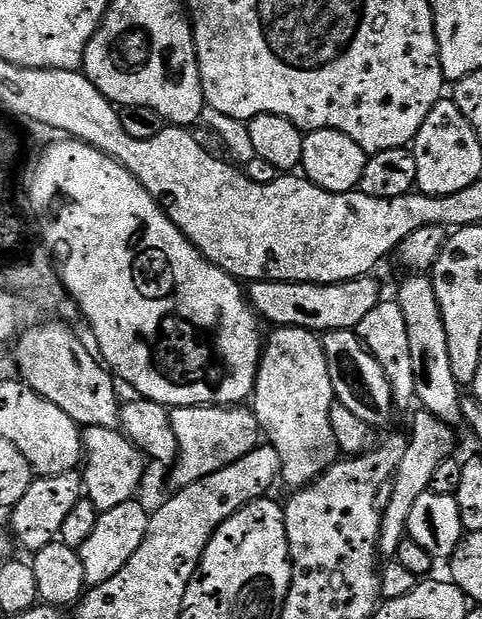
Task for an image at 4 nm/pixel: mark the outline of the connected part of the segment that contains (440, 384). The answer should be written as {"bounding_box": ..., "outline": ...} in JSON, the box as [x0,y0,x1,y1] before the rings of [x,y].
{"bounding_box":[397,274,464,426],"outline":[[[411,274],[411,277],[399,288],[397,299],[401,306],[401,314],[405,314],[405,326],[409,326],[409,355],[413,357],[413,378],[415,379],[415,400],[420,404],[422,411],[441,418],[452,426],[464,423],[461,410],[461,386],[457,378],[453,378],[453,366],[449,362],[449,338],[445,338],[445,322],[441,314],[441,306],[437,302],[435,288],[431,284],[431,277],[427,274]]]}

